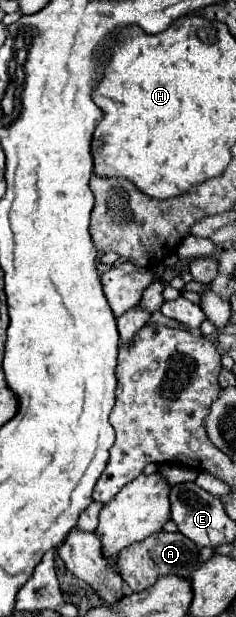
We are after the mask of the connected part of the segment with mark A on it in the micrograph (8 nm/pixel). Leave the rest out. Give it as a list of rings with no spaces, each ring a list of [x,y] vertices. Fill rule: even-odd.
[[[154,533],[148,539],[140,541],[140,543],[132,543],[126,549],[122,549],[118,553],[118,573],[122,575],[124,583],[132,589],[132,591],[144,591],[148,587],[154,585],[154,581],[158,579],[158,575],[178,575],[178,577],[190,577],[196,567],[200,565],[198,559],[198,547],[184,537],[182,533]]]

